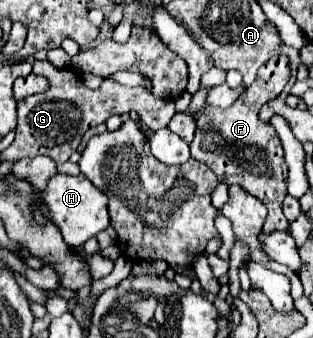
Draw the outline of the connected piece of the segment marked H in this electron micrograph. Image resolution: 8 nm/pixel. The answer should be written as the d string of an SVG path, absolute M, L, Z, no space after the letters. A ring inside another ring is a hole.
M56 175L48 181L48 187L42 191L42 199L48 205L52 221L62 231L62 237L68 245L80 247L90 237L96 237L100 231L110 227L110 213L108 213L108 197L106 193L98 191L84 175Z

